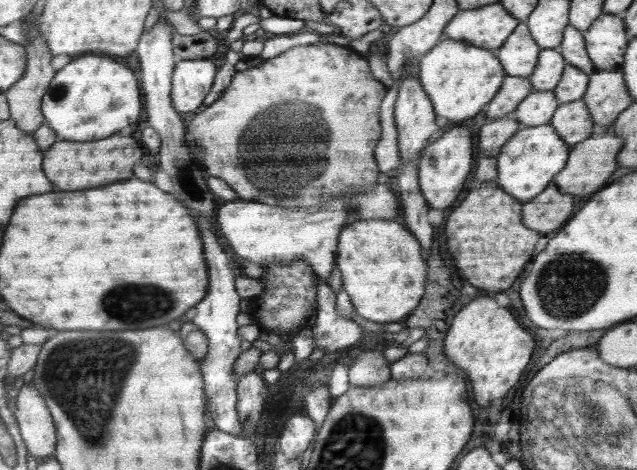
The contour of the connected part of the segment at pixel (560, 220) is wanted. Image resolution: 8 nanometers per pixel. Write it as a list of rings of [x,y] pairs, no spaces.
[[[550,183],[550,191],[542,191],[542,195],[538,195],[538,199],[532,199],[526,203],[526,227],[534,227],[534,231],[554,231],[560,229],[572,215],[574,211],[574,195],[569,193],[558,193],[558,187]]]

